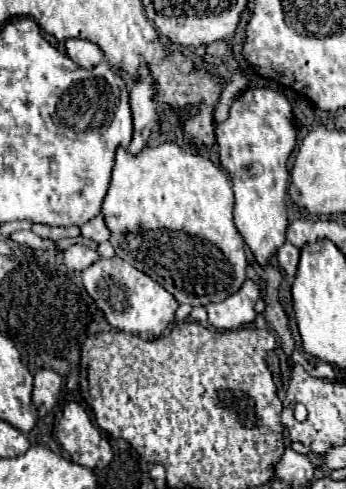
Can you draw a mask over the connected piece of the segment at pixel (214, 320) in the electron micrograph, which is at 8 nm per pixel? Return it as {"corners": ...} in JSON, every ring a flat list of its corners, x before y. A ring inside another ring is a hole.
{"corners":[[246,281,236,295,230,295,222,303,210,303,208,309,208,323,218,331,234,331,244,323,254,321,256,311,254,303,260,299,260,289,254,281]]}

